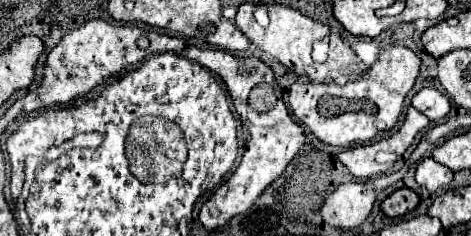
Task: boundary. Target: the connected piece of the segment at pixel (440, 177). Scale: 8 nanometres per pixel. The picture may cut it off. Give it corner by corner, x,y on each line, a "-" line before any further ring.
424,158
416,168
416,182
430,192
436,192
442,186
448,186
452,182
452,172
438,164
434,158

